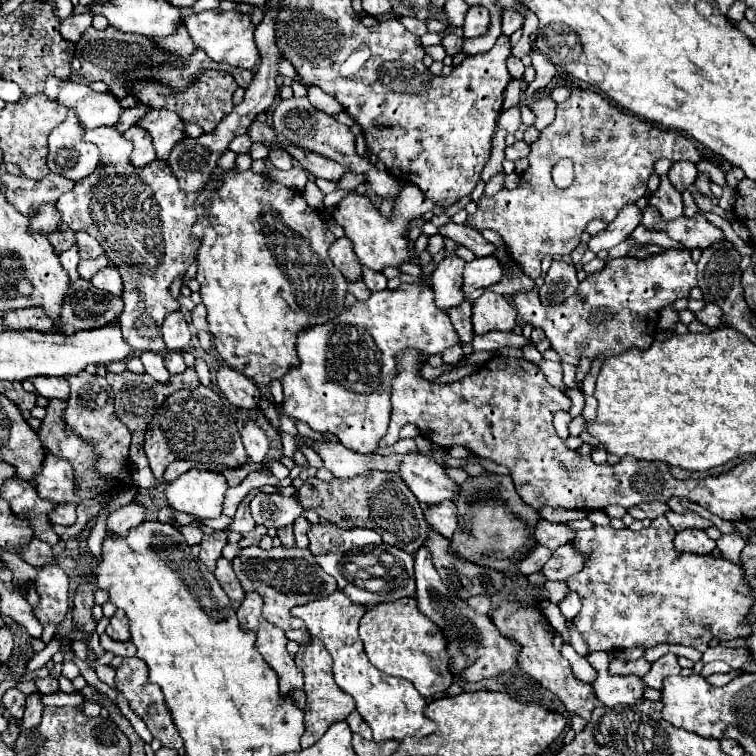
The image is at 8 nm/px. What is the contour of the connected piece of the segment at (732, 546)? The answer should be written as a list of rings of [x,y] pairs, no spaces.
[[[721,534],[721,538],[715,540],[715,542],[717,542],[717,548],[721,550],[725,560],[731,560],[733,564],[741,564],[739,554],[741,554],[741,548],[745,548],[745,540],[741,536]]]

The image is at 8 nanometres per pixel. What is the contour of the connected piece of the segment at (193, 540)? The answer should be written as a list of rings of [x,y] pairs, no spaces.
[[[193,520],[193,522],[189,522],[189,524],[185,524],[185,526],[181,528],[187,544],[199,544],[199,542],[201,542],[201,538],[203,538],[201,526],[203,526],[201,520]]]

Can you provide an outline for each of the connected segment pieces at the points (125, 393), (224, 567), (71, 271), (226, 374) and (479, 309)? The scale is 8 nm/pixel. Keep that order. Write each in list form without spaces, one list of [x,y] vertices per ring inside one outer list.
[[[187,368],[185,372],[177,374],[177,376],[171,376],[171,380],[167,384],[159,384],[155,380],[149,378],[149,374],[133,374],[133,372],[123,372],[123,374],[107,374],[105,376],[107,382],[111,384],[113,392],[115,392],[115,414],[117,418],[129,428],[129,432],[133,434],[133,442],[131,442],[131,452],[129,452],[129,464],[137,470],[137,468],[145,468],[149,462],[147,462],[147,456],[143,452],[143,436],[145,436],[145,430],[153,418],[153,412],[165,402],[165,398],[177,390],[193,390],[199,386],[199,378],[197,378],[197,372],[193,368]]]
[[[221,558],[217,560],[217,568],[215,568],[215,576],[219,580],[219,584],[223,586],[223,590],[227,592],[227,596],[231,600],[243,600],[245,598],[245,592],[237,580],[237,576],[233,574],[233,568],[231,568],[231,562],[227,558]]]
[[[76,244],[69,248],[69,250],[61,253],[60,261],[71,282],[76,282],[80,278],[77,272],[77,266],[80,262],[80,256]]]
[[[229,366],[219,368],[217,386],[227,396],[227,400],[239,408],[255,408],[261,400],[261,390],[257,384]]]
[[[485,290],[473,302],[473,330],[477,334],[485,334],[489,330],[509,332],[515,328],[515,320],[517,320],[515,308],[501,294]]]

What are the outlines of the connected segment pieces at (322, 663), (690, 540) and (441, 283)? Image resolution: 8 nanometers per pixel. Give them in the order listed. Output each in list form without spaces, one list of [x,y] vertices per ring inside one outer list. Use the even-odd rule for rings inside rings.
[[[309,636],[309,640],[305,644],[299,644],[299,652],[295,654],[295,664],[301,668],[303,678],[305,678],[305,694],[307,694],[307,708],[305,708],[305,734],[301,738],[301,748],[309,748],[313,742],[317,742],[323,732],[339,720],[345,720],[353,710],[353,698],[345,696],[345,692],[341,692],[333,680],[331,674],[331,656],[325,650],[325,646],[321,644],[321,640]]]
[[[687,528],[685,532],[677,532],[675,550],[677,552],[693,552],[693,554],[711,554],[715,542],[697,528]]]
[[[445,238],[445,258],[437,264],[435,272],[429,278],[429,284],[435,292],[435,304],[441,310],[449,310],[453,306],[459,306],[465,296],[461,292],[461,272],[465,266],[465,260],[457,256],[457,244],[451,238]]]

